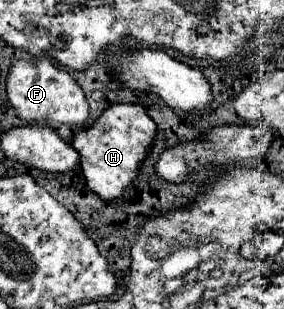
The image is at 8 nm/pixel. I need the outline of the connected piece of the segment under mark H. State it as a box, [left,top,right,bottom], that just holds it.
[71,103,157,199]

